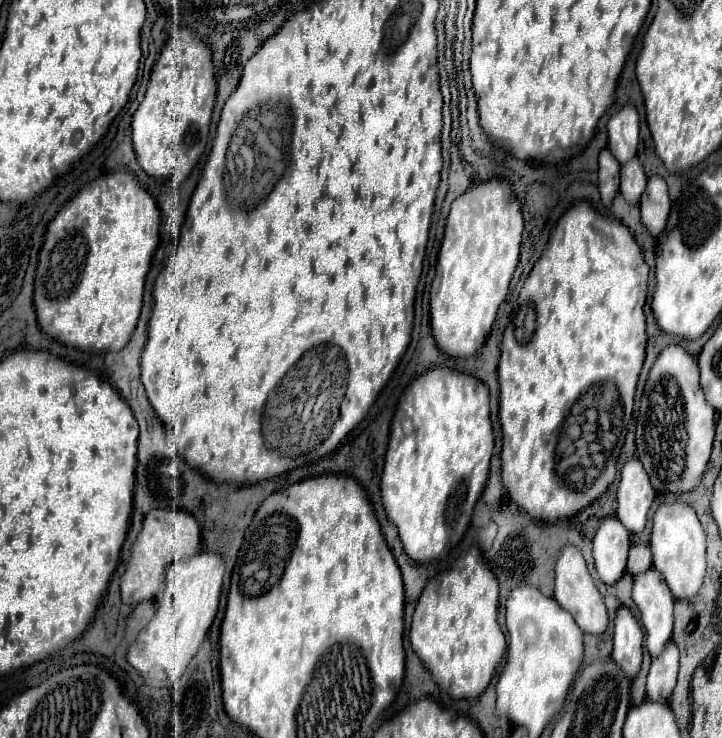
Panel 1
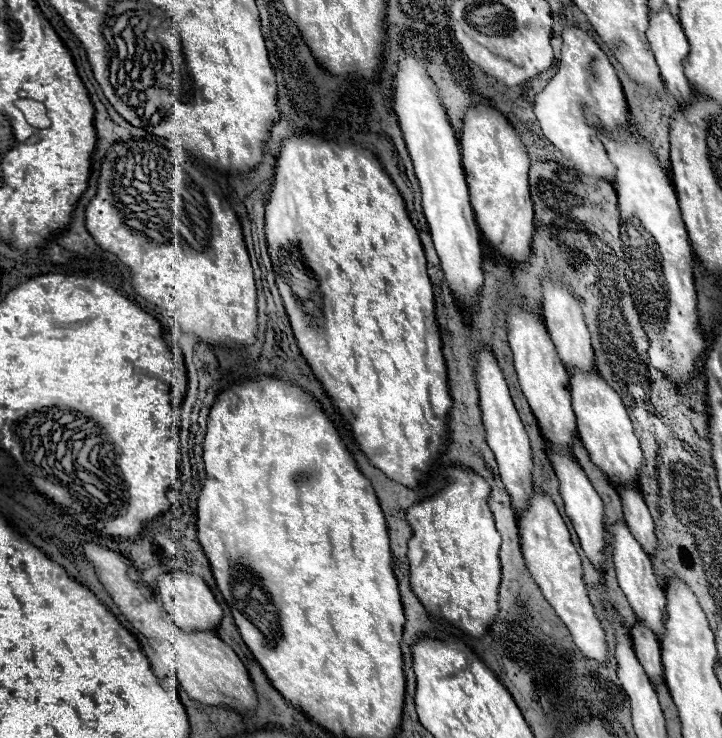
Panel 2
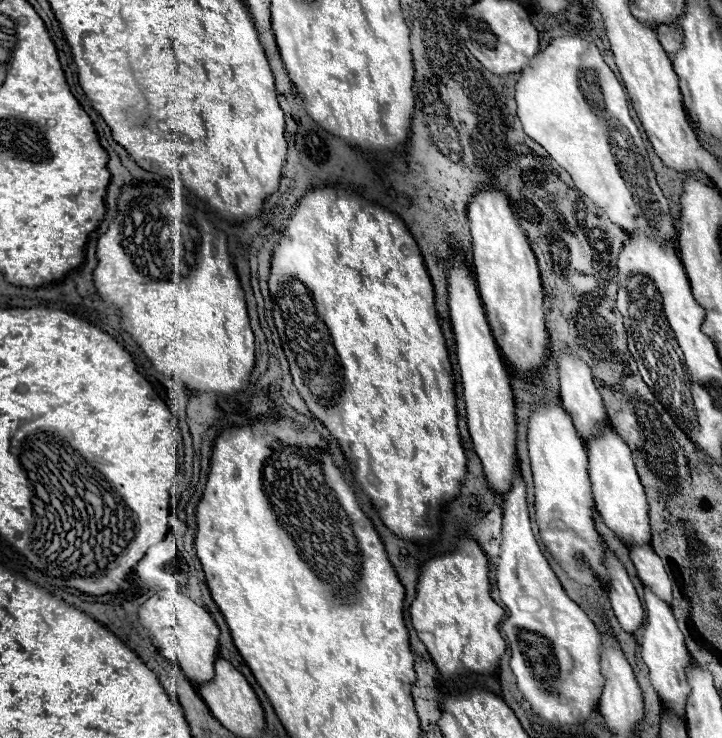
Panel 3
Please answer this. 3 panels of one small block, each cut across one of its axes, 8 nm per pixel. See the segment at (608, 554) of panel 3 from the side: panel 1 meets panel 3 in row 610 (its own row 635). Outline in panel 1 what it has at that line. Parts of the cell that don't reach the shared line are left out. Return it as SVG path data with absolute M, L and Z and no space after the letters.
M620 608L614 622L614 652L612 660L628 674L628 678L636 678L642 666L642 638L644 632L636 622L634 614L628 608Z

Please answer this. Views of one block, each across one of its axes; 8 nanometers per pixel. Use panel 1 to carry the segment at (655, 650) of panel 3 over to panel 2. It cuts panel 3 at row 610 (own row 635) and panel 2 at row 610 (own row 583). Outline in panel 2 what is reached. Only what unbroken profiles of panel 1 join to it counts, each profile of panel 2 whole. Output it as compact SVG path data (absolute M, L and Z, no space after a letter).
M616 522L612 526L610 538L612 538L612 558L614 558L620 588L624 590L624 594L626 594L630 606L634 608L634 614L638 616L638 620L644 626L652 628L656 638L662 638L664 636L664 622L666 622L666 596L664 596L662 586L656 582L656 576L652 572L650 556L634 540L634 536L630 534L630 530L628 530L628 526L624 522Z

